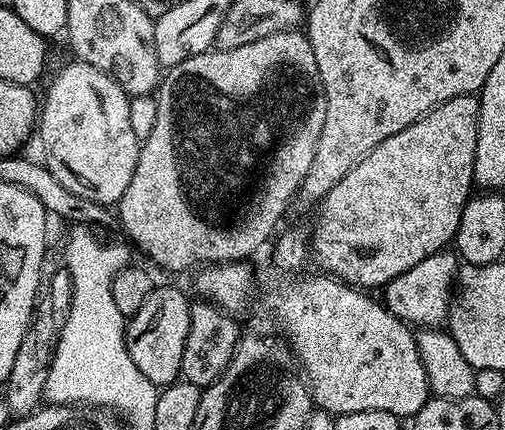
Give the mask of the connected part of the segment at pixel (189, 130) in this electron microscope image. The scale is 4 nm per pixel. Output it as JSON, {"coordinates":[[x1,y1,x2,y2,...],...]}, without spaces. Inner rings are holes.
{"coordinates":[[302,30,282,31,261,41,241,45,237,49,224,51,212,49,189,57,162,76,155,95,157,101,157,122,153,133,139,145,137,169,133,169,133,181,129,189,119,198,117,204,118,226,156,263,167,271,187,271,212,263,237,263,250,260,251,254,276,234,275,226,287,209,291,199,298,194,301,181,313,163,313,153,317,151,317,137,321,137,321,125,325,125,325,93,321,77,317,73,317,57,313,57,313,45]]}

